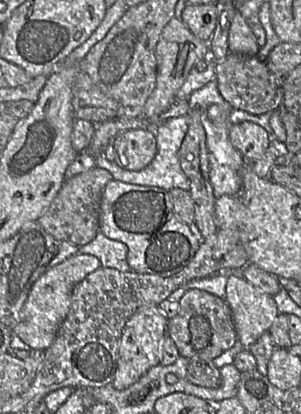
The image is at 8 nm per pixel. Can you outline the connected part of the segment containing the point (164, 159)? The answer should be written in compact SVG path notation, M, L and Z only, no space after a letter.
M188 114L184 116L169 118L159 123L154 131L157 143L156 155L152 162L142 170L132 171L125 169L121 166L117 166L116 164L111 163L104 156L95 157L95 166L109 171L113 180L118 180L130 184L159 187L167 191L173 188L188 190L190 183L180 166L178 157L178 150L187 130Z

